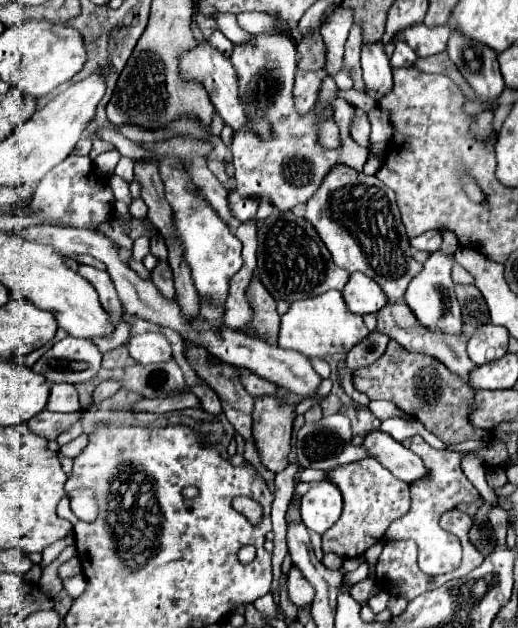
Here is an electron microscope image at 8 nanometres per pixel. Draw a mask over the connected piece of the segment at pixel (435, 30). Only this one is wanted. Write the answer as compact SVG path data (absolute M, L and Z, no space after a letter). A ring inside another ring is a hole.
M417 23L403 31L403 39L417 53L417 57L429 57L441 53L447 47L447 39L451 35L451 27L427 27L425 23Z

